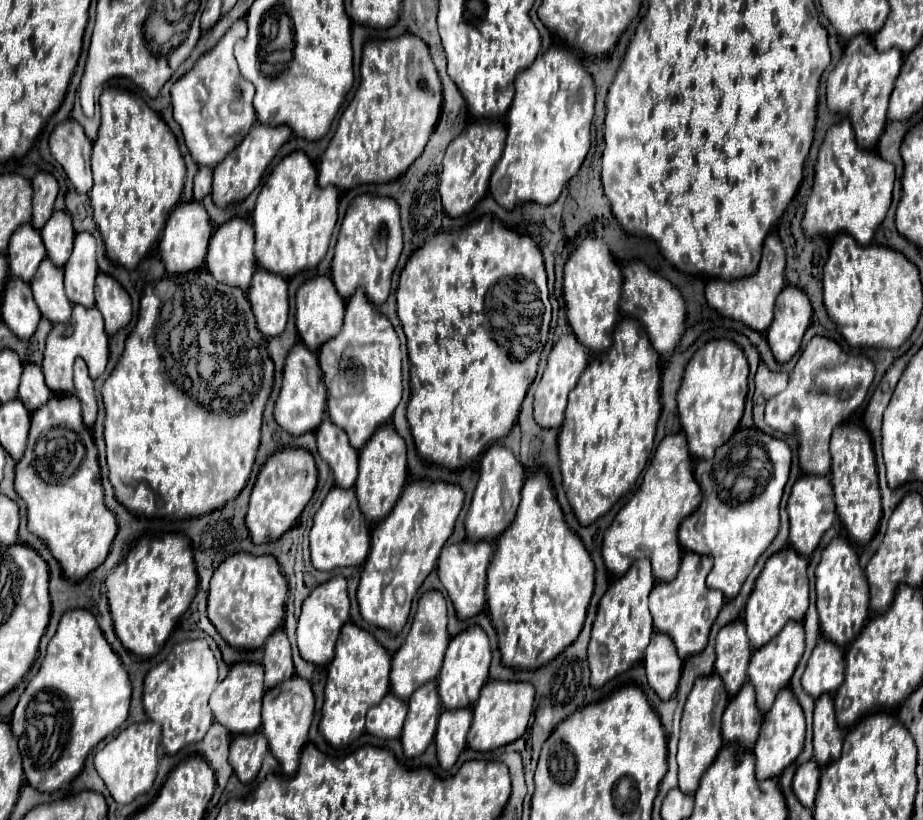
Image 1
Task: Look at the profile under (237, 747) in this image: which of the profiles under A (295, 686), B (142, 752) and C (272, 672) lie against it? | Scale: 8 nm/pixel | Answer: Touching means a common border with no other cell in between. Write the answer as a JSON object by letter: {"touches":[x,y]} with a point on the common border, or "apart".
{"A":{"touches":[266,738]},"B":"apart","C":"apart"}

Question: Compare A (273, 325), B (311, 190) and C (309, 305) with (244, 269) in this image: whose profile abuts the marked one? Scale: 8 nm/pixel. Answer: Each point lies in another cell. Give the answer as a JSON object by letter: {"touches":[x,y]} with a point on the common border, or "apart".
{"A":{"touches":[251,278]},"B":{"touches":[255,242]},"C":"apart"}

